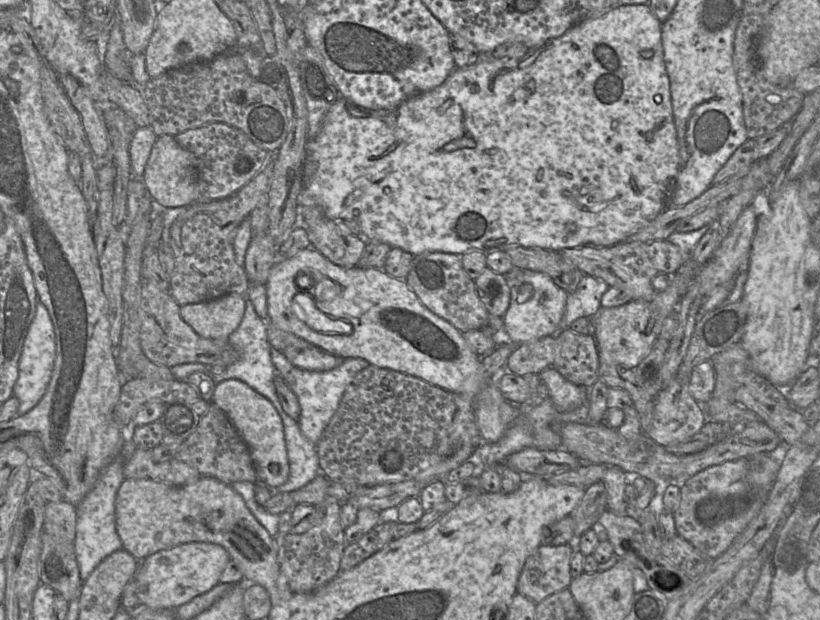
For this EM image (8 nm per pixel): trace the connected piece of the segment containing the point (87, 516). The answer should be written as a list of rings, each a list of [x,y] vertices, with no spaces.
[[[119,454],[100,473],[94,487],[76,506],[77,522],[74,550],[80,578],[84,582],[92,571],[110,554],[123,548],[116,531],[115,500],[118,489],[125,480],[123,475],[125,459]]]

